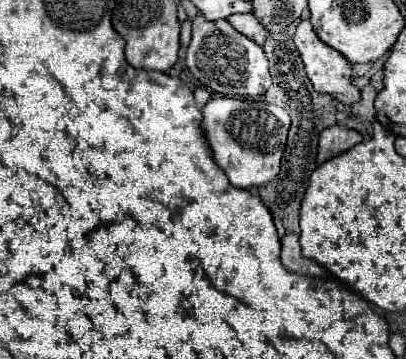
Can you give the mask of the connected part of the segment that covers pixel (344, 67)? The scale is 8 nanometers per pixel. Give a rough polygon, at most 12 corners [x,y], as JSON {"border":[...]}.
{"border":[[302,21],[294,43],[316,91],[358,101],[352,63]]}

